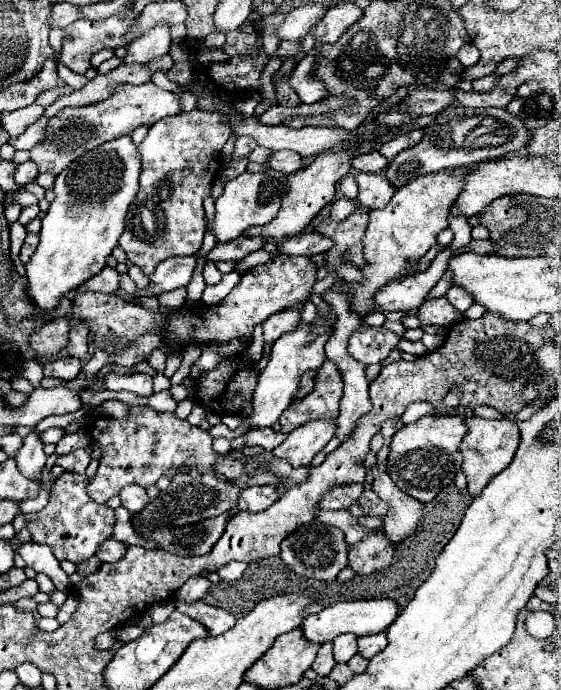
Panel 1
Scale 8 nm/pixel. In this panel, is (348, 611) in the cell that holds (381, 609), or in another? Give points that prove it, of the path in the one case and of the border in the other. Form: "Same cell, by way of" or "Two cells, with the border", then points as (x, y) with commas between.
Same cell, by way of (365, 610)

